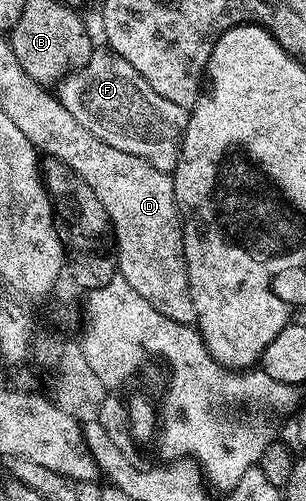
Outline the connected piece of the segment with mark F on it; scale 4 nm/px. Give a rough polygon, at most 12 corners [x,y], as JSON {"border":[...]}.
{"border":[[116,52],[58,98],[94,138],[173,173],[189,109]]}

